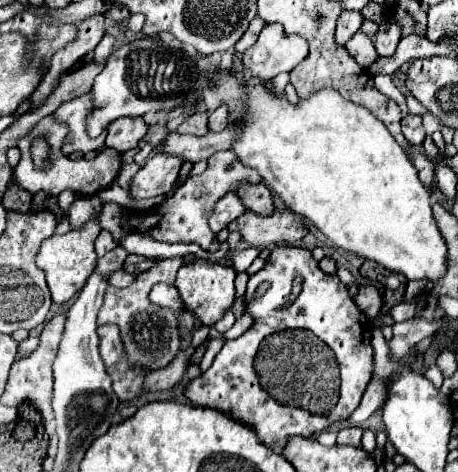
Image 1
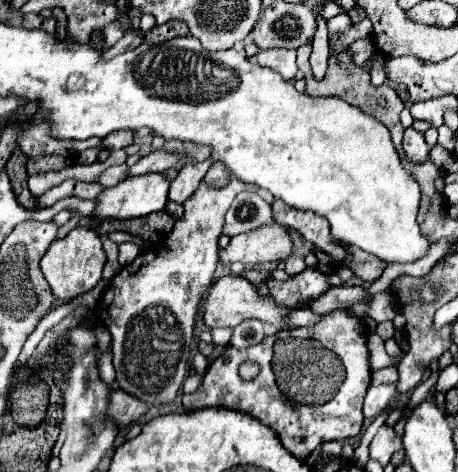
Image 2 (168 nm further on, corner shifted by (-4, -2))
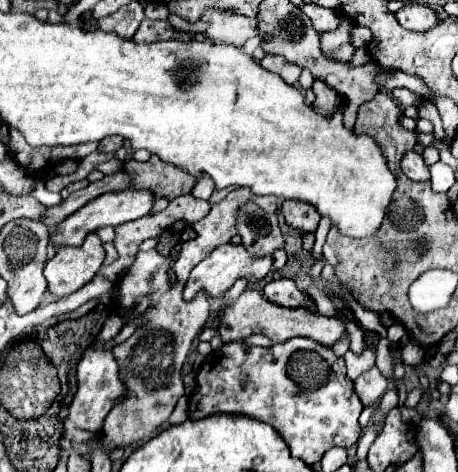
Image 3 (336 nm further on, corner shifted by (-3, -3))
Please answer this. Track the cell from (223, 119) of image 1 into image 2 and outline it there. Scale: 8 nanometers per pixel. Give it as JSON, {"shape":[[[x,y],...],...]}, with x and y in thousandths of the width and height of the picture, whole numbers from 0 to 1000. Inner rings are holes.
{"shape":[[[450,337],[441,345],[428,345],[428,350],[406,350],[393,362],[393,371],[371,388],[367,426],[402,430],[437,396],[437,383],[445,379],[445,367],[459,358],[459,350],[463,350],[459,337]]]}

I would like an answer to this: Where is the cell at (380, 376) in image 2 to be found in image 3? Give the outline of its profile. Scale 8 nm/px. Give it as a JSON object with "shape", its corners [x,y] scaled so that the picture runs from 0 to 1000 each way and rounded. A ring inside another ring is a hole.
{"shape":[[[810,780],[806,788],[788,792],[775,805],[775,831],[788,843],[793,860],[801,856],[819,856],[845,826],[845,801],[828,788],[828,780]]]}

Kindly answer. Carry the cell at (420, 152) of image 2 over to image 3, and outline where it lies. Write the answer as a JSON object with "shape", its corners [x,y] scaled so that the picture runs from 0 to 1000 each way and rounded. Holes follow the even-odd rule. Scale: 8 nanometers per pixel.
{"shape":[[[889,322],[876,339],[876,364],[902,381],[937,381],[937,352],[910,322]]]}

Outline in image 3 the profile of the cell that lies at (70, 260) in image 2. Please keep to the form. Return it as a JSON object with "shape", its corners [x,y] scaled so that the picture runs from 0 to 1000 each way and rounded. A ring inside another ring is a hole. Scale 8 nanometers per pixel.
{"shape":[[[194,496],[172,525],[129,525],[98,559],[103,610],[116,627],[142,631],[186,606],[225,564],[229,530],[212,496]]]}

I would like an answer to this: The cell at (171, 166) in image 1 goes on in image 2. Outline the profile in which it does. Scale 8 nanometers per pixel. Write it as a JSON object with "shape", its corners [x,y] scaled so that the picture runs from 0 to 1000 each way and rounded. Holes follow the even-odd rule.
{"shape":[[[323,367],[323,371],[306,371],[306,375],[279,375],[271,383],[262,383],[249,396],[227,400],[214,417],[210,417],[210,443],[201,447],[201,460],[214,468],[231,468],[231,464],[297,464],[297,460],[319,460],[328,451],[354,447],[362,439],[367,426],[367,396],[371,388],[354,375],[354,367]]]}

